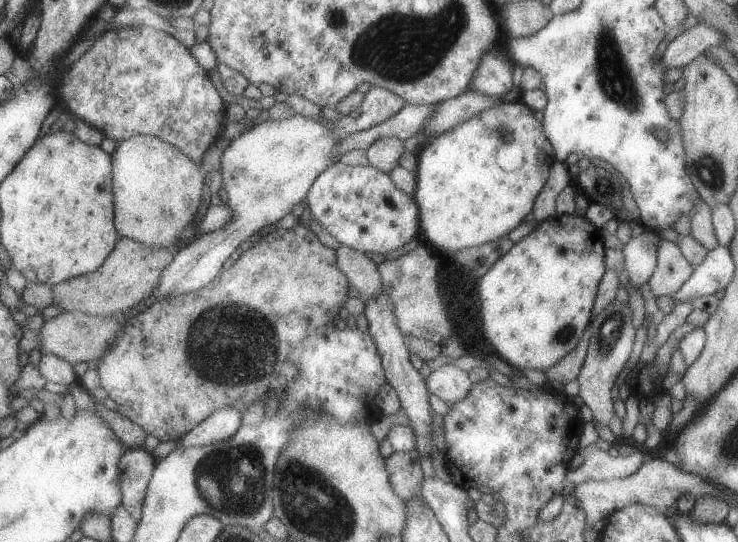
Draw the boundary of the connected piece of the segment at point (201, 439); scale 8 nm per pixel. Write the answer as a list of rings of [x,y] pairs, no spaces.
[[[221,408],[179,440],[177,448],[207,446],[233,438],[246,421],[242,410]]]

